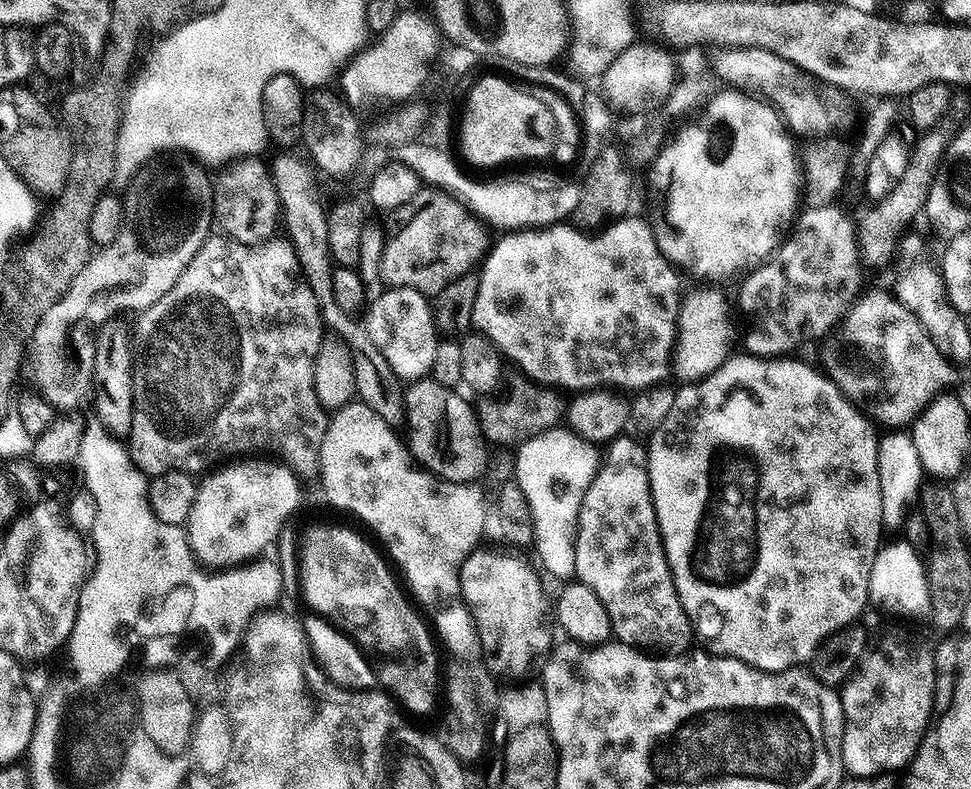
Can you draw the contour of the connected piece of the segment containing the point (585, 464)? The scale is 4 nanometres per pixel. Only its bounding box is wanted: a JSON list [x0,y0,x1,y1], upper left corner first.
[515,426,602,581]

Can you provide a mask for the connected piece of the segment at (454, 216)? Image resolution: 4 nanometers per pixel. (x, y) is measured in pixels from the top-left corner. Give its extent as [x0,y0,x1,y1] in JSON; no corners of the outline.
[384,187,490,294]

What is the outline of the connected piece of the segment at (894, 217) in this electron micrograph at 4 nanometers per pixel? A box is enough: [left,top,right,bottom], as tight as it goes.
[858,130,946,265]

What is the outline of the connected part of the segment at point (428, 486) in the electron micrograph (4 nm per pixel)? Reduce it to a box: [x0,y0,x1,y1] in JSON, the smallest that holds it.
[318,402,486,606]

